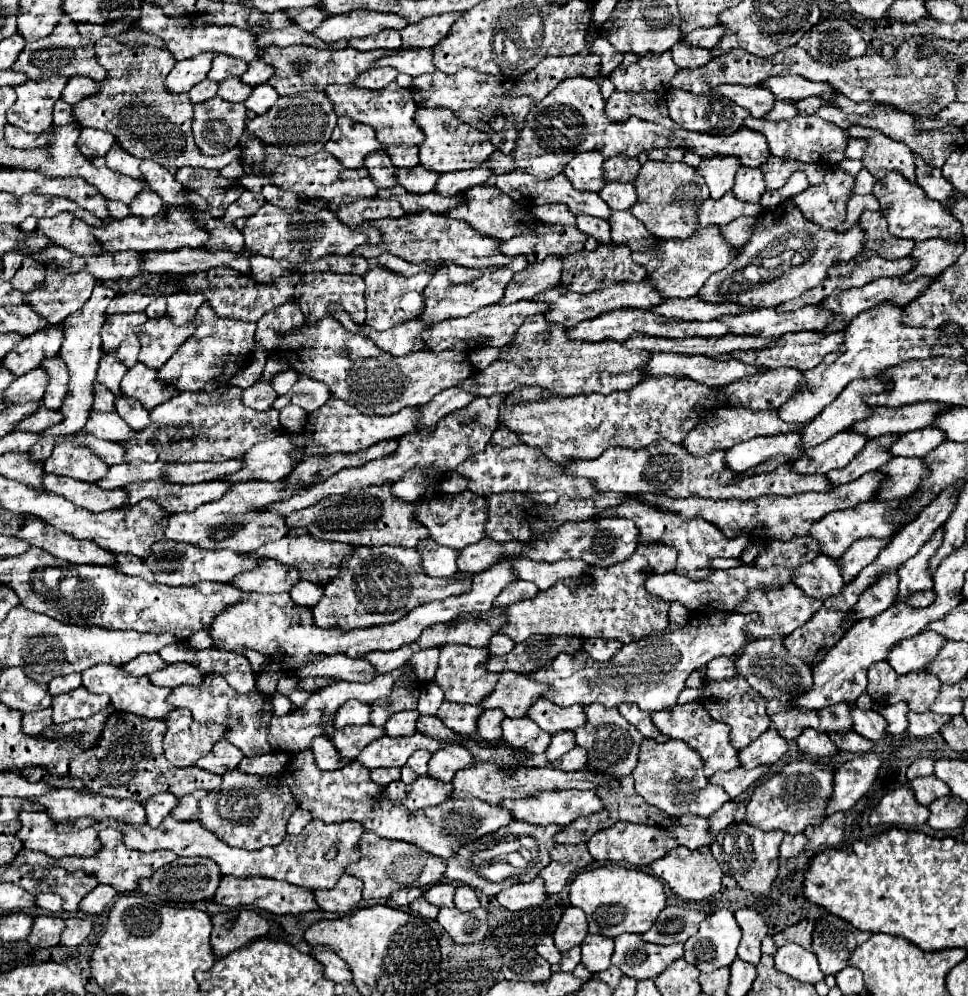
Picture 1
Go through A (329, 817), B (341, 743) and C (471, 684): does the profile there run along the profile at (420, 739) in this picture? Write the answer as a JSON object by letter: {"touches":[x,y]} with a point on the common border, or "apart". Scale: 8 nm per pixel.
{"A":{"touches":[362,764]},"B":{"touches":[368,744]},"C":"apart"}

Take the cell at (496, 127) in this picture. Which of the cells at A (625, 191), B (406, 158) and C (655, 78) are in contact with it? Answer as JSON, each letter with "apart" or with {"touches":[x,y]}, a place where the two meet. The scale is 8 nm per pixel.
{"A":"apart","B":"apart","C":"apart"}

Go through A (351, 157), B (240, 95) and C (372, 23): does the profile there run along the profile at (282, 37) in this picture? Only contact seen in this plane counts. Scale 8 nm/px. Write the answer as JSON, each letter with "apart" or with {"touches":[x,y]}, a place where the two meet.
{"A":"apart","B":"apart","C":{"touches":[327,42]}}

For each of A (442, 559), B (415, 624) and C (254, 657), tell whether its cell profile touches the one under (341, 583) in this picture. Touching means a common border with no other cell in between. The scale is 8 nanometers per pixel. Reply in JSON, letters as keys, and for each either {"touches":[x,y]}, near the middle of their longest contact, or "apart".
{"A":{"touches":[426,572]},"B":{"touches":[388,622]},"C":"apart"}

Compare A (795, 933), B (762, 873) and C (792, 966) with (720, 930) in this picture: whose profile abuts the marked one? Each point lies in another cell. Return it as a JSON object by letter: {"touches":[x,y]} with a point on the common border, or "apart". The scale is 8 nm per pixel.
{"A":"apart","B":"apart","C":"apart"}

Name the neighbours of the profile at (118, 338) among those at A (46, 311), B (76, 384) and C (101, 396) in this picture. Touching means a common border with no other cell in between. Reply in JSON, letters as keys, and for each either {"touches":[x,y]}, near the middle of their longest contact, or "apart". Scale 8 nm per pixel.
{"A":"apart","B":{"touches":[100,335]},"C":"apart"}

